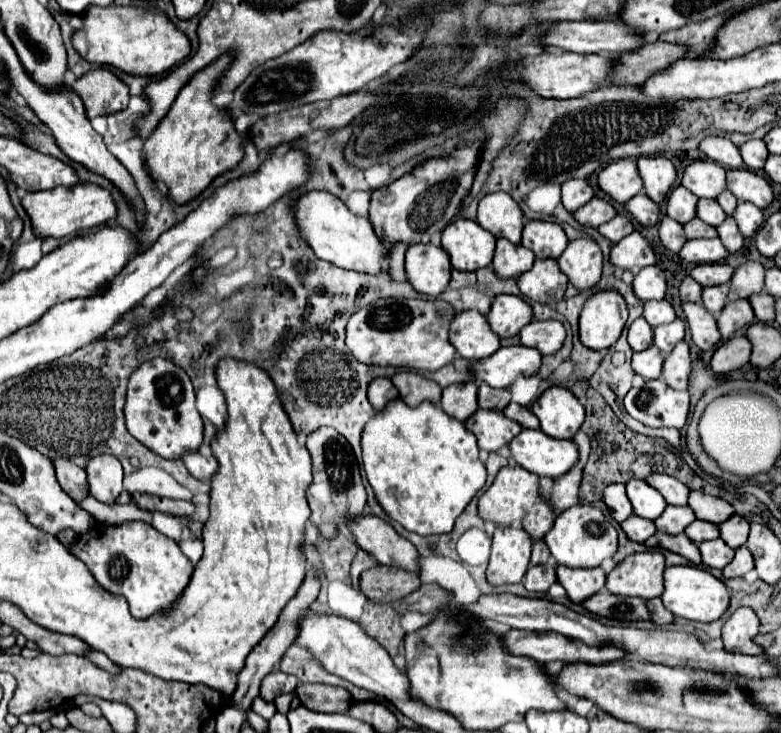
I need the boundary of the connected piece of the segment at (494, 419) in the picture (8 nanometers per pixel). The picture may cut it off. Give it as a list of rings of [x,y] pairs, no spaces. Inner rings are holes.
[[[479,409],[473,413],[465,421],[465,427],[477,437],[479,449],[483,451],[499,451],[521,431],[521,425],[517,425],[513,419],[505,417],[501,411],[489,409]]]

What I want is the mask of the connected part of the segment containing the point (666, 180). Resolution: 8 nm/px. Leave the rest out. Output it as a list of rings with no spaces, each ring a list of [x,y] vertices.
[[[637,157],[637,171],[649,199],[661,203],[677,179],[675,167],[665,157]]]

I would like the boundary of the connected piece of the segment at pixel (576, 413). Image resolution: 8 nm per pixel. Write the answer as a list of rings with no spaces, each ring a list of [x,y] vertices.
[[[565,387],[547,389],[531,411],[539,419],[541,431],[553,439],[573,439],[585,419],[583,405]]]

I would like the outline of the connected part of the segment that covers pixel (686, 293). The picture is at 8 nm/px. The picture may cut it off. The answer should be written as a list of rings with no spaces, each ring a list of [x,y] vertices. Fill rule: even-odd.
[[[685,277],[681,281],[681,287],[679,287],[679,297],[681,301],[691,301],[691,303],[701,303],[701,285],[697,281],[693,281],[691,277]]]

